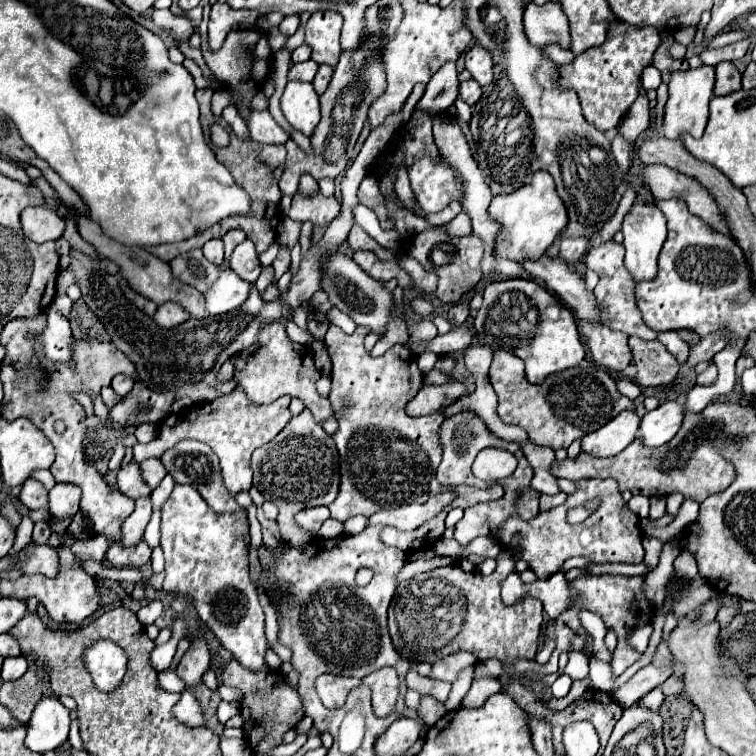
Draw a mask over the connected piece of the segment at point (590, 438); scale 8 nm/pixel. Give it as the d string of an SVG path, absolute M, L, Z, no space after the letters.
M624 411L606 423L602 429L588 433L580 439L582 451L594 457L612 457L624 451L636 437L640 417L634 411Z

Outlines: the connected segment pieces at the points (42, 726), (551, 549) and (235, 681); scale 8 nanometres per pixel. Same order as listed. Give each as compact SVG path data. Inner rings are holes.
M44 693L42 701L34 709L32 719L26 725L26 747L38 753L58 749L68 741L68 727L70 711L58 701L58 697Z
M582 479L578 481L576 493L568 495L568 501L560 507L554 507L546 513L540 513L532 521L522 521L520 517L508 519L500 529L498 541L508 545L512 535L520 533L522 541L522 559L530 565L530 569L540 577L546 579L548 575L556 573L562 563L570 557L584 557L594 563L642 563L644 547L642 547L642 531L640 519L636 513L628 509L622 501L622 493L614 479ZM592 499L598 499L596 510L582 523L570 525L566 521L566 513L574 507L580 507Z
M232 659L226 665L226 669L222 671L222 681L230 687L238 687L244 693L244 697L240 701L242 717L244 717L244 733L246 733L246 739L250 741L250 747L256 753L268 753L270 749L280 745L282 735L288 729L292 729L304 716L302 703L300 703L296 689L290 687L282 679L282 675L272 669L252 673L252 671L244 671L240 667L240 663L236 663ZM248 717L250 717L250 731L248 731Z

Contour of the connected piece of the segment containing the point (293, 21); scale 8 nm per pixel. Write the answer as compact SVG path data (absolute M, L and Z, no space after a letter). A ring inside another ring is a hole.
M292 13L292 15L284 17L284 21L282 21L278 27L280 27L280 31L282 31L284 35L292 35L292 33L298 29L298 25L300 25L300 15L298 15L298 13Z

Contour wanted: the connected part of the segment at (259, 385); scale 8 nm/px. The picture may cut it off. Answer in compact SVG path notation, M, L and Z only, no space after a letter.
M280 319L270 325L264 325L260 329L258 341L252 347L240 351L240 355L234 355L232 361L234 361L236 383L246 391L246 395L254 403L272 403L280 395L294 395L306 403L306 407L314 413L314 419L318 423L322 423L326 417L334 413L328 397L320 397L314 389L314 383L320 377L320 373L314 367L312 349L306 345L292 343L286 337L286 331Z

